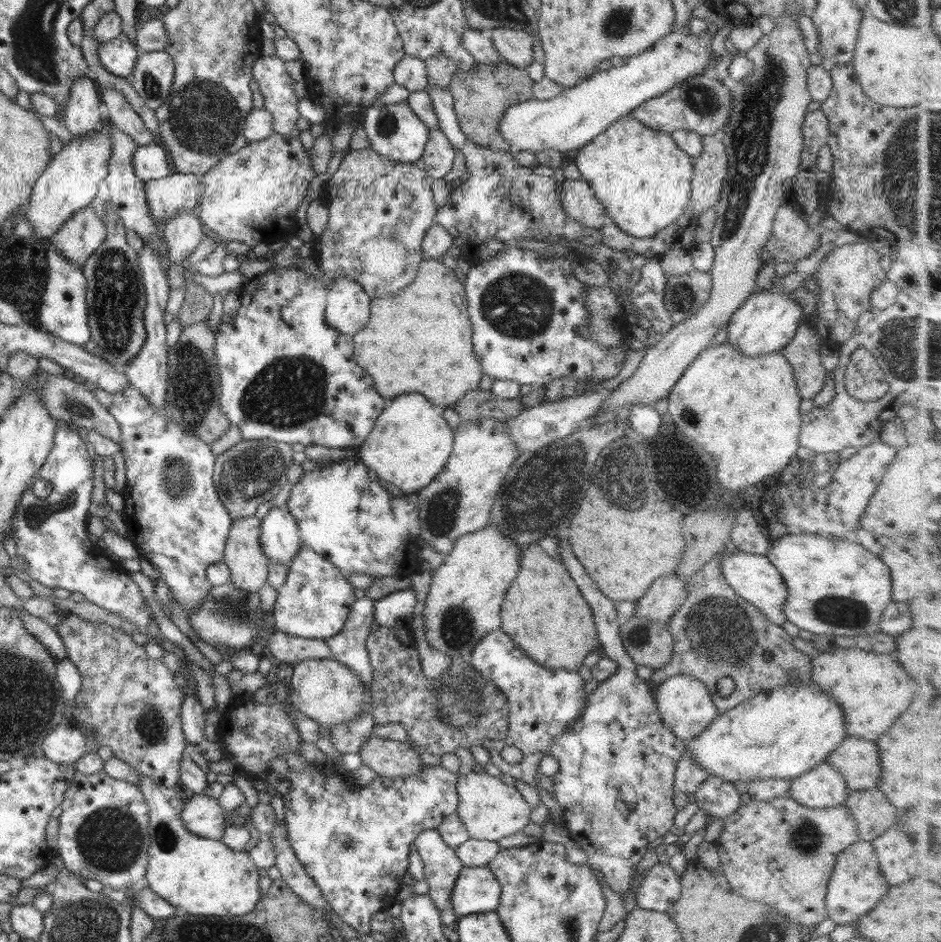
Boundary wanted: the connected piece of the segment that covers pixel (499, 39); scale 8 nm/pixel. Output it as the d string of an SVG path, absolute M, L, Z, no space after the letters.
M493 28L491 39L494 48L508 64L525 68L534 61L532 57L534 40L530 33L511 28Z

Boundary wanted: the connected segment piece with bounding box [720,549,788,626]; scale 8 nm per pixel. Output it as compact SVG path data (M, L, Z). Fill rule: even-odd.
M730 549L720 561L721 571L726 582L738 596L759 608L765 617L775 625L786 626L786 615L783 611L788 589L780 571L768 560L766 555L750 554Z

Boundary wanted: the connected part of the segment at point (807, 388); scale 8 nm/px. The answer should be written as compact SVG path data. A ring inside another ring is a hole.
M802 324L781 353L792 365L801 398L813 399L824 386L829 371L820 361L821 338L818 331Z

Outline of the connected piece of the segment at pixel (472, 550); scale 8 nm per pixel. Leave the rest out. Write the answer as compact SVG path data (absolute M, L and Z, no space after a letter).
M493 524L460 536L453 550L444 556L444 562L434 571L422 612L426 640L432 648L444 652L452 661L468 661L480 639L501 628L501 604L509 584L516 578L521 548L522 545L499 532Z

